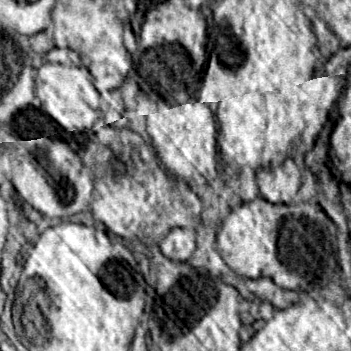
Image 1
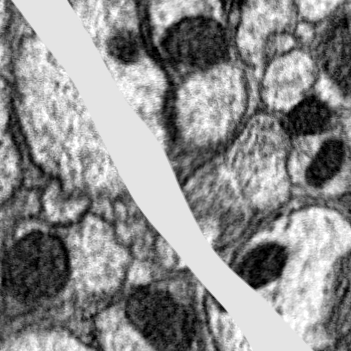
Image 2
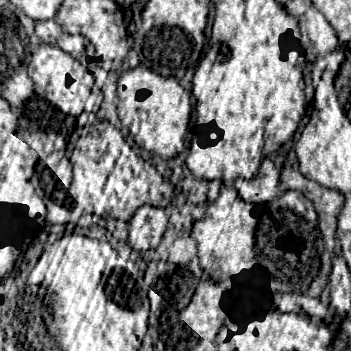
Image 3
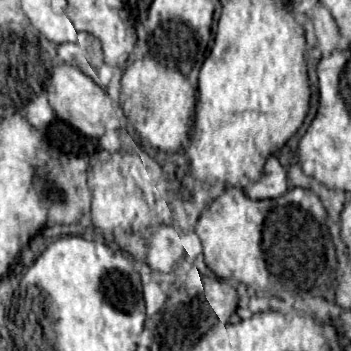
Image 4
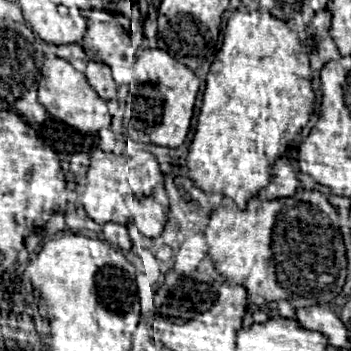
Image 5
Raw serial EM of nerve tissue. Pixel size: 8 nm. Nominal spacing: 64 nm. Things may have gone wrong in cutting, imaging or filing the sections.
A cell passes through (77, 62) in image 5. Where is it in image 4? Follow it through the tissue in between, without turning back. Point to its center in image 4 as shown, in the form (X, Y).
(76, 54)

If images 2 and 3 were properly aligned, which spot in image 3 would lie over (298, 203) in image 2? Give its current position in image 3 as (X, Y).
(89, 233)

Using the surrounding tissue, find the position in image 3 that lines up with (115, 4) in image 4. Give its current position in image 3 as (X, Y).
(110, 6)

